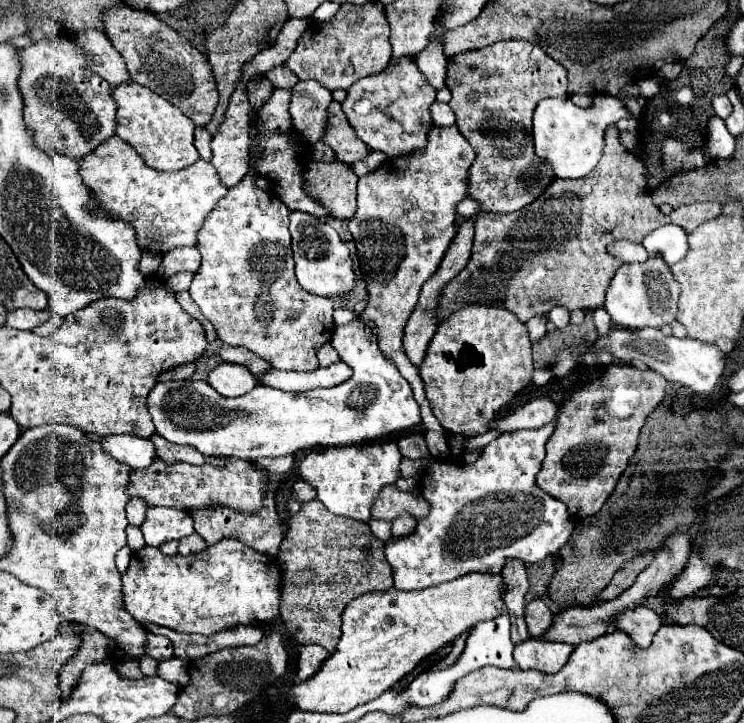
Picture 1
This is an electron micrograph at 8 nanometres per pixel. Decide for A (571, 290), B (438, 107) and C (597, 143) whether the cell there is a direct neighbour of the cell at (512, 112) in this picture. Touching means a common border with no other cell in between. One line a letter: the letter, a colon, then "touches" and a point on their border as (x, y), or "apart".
A: touches (523, 206)
B: touches (453, 111)
C: touches (532, 137)

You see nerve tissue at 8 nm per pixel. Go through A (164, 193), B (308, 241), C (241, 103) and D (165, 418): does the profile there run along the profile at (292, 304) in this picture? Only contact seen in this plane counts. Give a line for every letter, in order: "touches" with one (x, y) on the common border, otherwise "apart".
A: touches (208, 215)
B: touches (294, 265)
C: touches (240, 179)
D: touches (332, 334)

